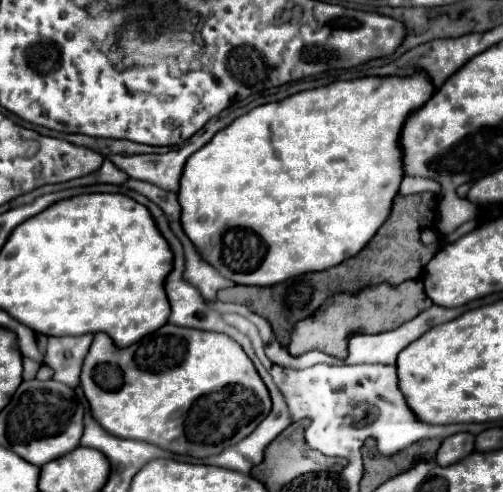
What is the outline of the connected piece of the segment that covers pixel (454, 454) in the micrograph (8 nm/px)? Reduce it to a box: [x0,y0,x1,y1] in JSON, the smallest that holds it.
[437,434,473,466]

